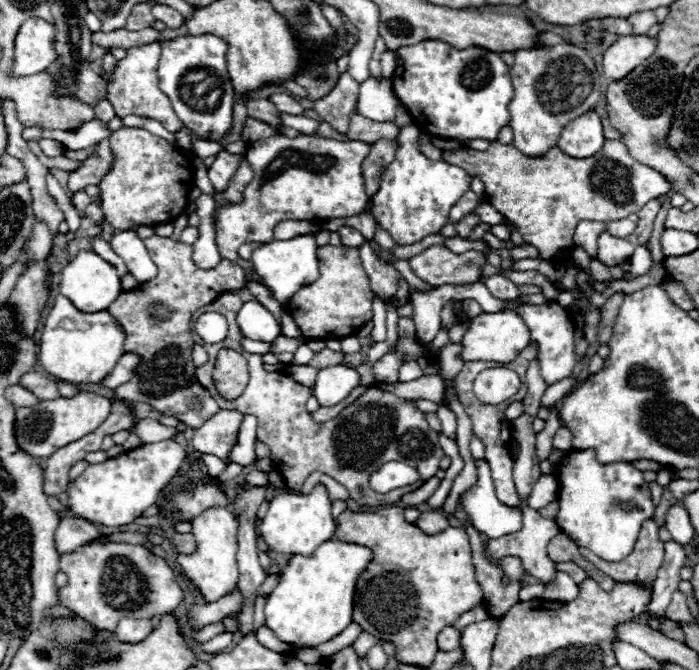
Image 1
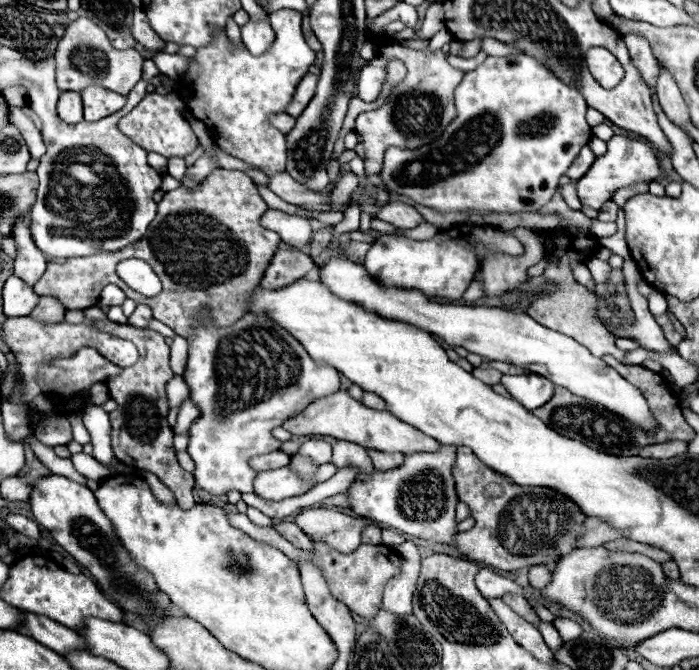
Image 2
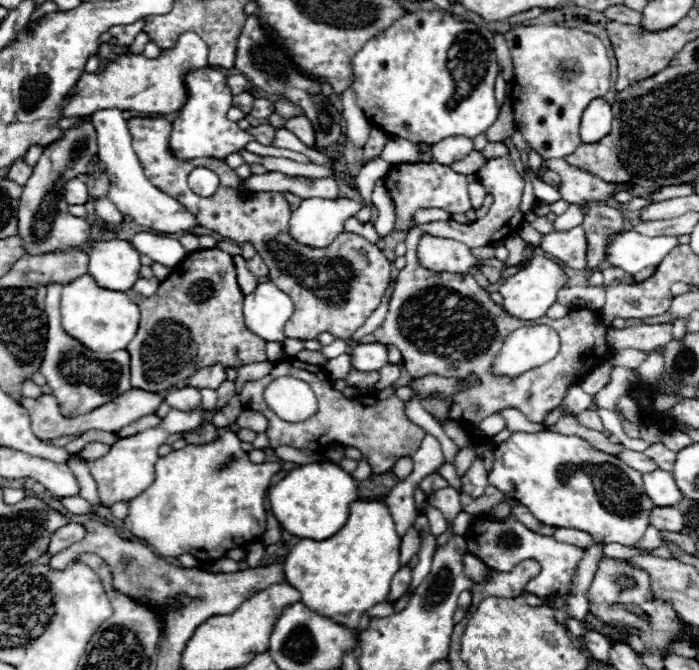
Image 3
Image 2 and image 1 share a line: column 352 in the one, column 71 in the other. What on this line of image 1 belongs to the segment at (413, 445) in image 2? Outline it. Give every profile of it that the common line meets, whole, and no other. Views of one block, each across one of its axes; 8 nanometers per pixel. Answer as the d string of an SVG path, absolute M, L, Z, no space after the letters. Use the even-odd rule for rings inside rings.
M80 392L74 398L42 400L30 408L16 408L14 436L20 450L32 458L48 458L60 446L76 442L94 432L110 414L110 400L92 392Z

